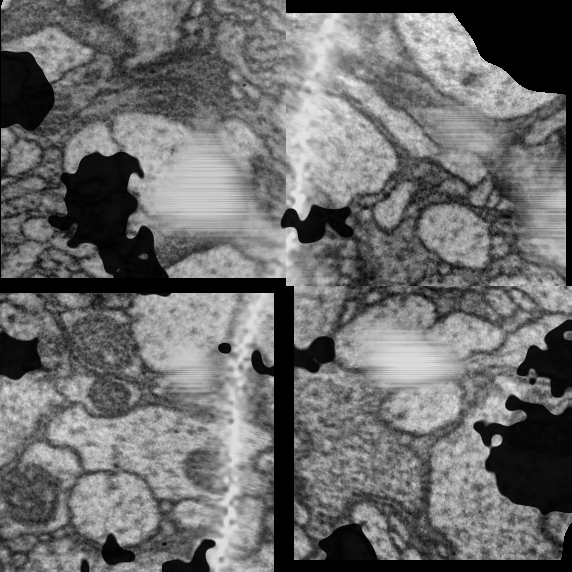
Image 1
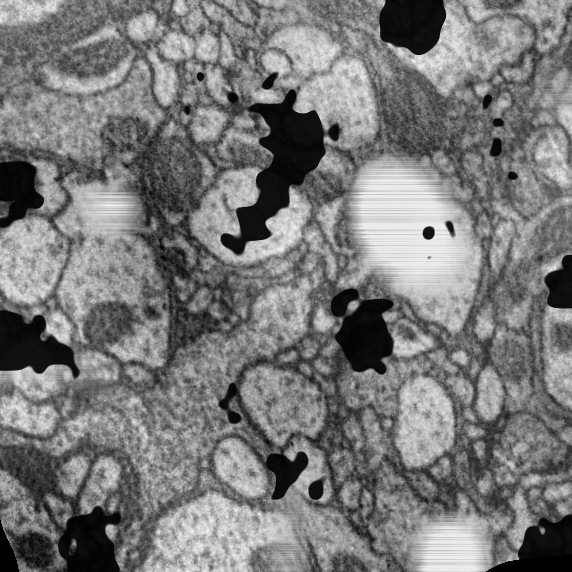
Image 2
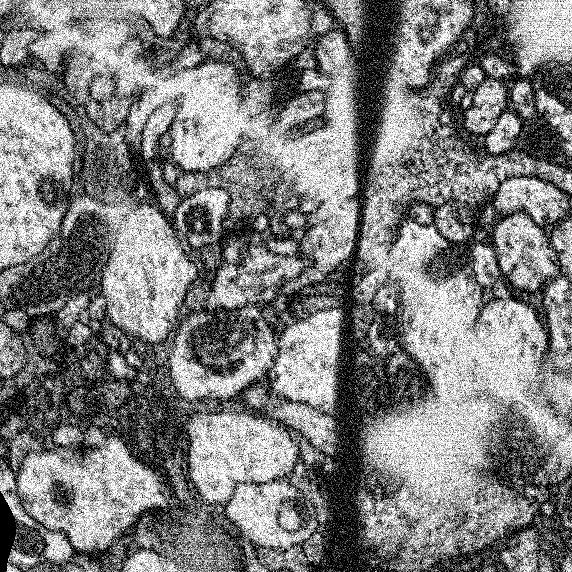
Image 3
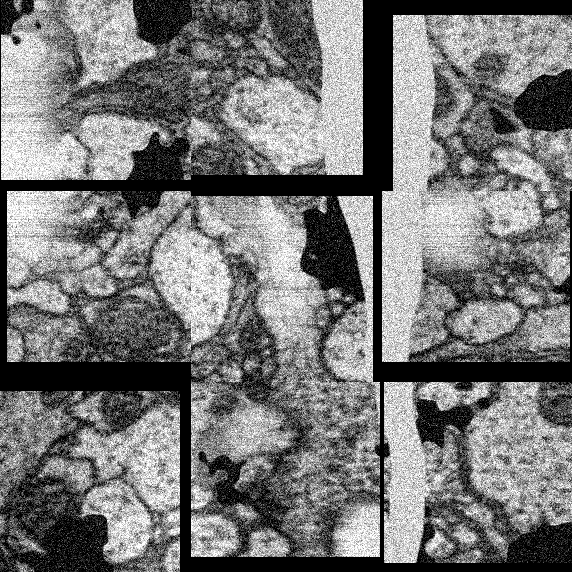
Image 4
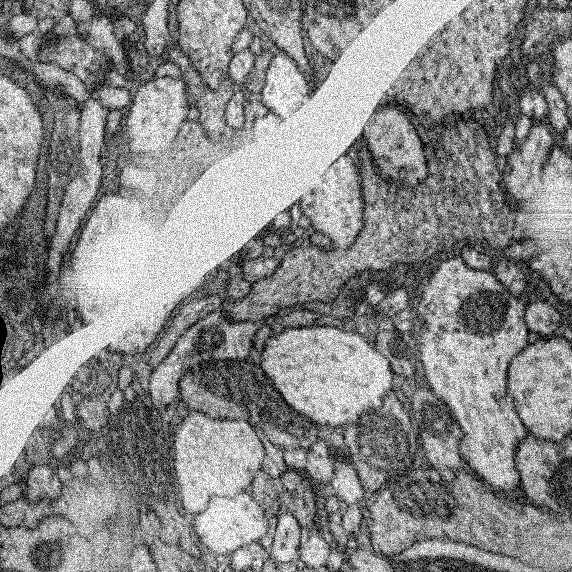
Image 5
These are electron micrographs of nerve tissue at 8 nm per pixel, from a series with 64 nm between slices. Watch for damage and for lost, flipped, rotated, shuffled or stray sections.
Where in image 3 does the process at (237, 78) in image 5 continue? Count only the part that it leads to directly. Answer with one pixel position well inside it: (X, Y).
(335, 55)

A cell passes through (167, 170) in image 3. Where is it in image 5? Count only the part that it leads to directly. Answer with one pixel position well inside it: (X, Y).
(113, 120)

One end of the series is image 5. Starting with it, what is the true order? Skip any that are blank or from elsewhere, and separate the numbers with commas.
5, 1, 2, 4, 3

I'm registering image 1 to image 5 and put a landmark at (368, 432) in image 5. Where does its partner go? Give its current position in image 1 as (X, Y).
(110, 332)

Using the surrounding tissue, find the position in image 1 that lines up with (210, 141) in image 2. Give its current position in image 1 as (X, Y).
(101, 297)

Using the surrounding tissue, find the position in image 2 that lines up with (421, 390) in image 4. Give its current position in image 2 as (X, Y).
(228, 438)

